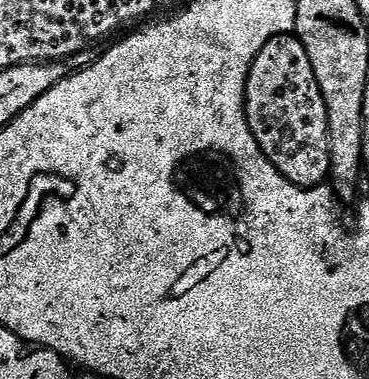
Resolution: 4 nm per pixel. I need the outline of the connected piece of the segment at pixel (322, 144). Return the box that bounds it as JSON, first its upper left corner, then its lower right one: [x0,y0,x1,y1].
[245,34,330,186]

